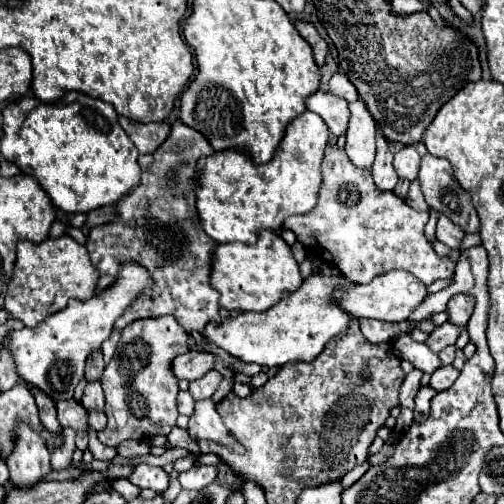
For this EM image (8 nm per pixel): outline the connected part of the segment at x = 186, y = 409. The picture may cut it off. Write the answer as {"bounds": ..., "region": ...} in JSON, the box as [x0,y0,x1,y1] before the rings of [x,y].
{"bounds":[177,391,195,415],"region":[[[181,391],[177,395],[177,407],[179,407],[181,415],[191,415],[193,413],[193,405],[195,405],[195,401],[191,401],[191,397],[189,397],[187,391]]]}

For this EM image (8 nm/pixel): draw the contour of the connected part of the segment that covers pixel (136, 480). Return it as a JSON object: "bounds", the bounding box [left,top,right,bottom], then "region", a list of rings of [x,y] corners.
{"bounds":[129,463,169,493],"region":[[[145,463],[135,467],[129,481],[139,489],[151,489],[157,493],[163,493],[169,487],[169,475],[161,467],[151,467]]]}

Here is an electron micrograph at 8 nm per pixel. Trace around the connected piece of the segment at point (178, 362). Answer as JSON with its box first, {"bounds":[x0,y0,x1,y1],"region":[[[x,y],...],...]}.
{"bounds":[173,351,215,381],"region":[[[189,351],[185,355],[179,355],[173,359],[173,375],[177,379],[185,381],[195,381],[201,379],[207,371],[211,371],[215,363],[215,357],[209,353],[199,353],[199,351]]]}

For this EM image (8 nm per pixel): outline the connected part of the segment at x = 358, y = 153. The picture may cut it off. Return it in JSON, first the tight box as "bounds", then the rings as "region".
{"bounds":[345,99,375,169],"region":[[[361,99],[349,103],[349,111],[351,117],[345,131],[345,153],[357,167],[371,169],[375,159],[375,121]]]}

